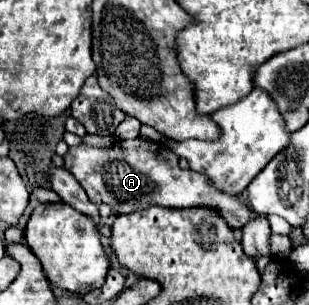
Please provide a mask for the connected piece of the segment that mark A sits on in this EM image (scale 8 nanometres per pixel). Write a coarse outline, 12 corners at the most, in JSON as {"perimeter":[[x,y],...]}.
{"perimeter":[[159,142],[79,144],[63,156],[95,206],[209,206],[231,228],[255,212],[181,170]]}

